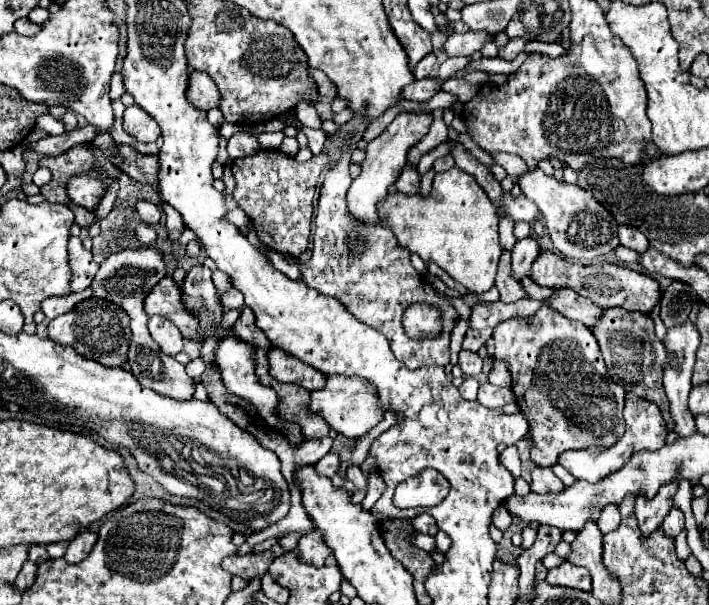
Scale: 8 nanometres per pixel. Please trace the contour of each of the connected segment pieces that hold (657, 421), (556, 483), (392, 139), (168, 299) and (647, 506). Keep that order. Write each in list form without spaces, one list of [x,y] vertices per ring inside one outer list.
[[[628,392],[625,396],[625,405],[623,410],[623,418],[626,423],[626,432],[624,436],[610,448],[584,448],[584,450],[568,450],[564,454],[560,454],[560,464],[578,480],[586,480],[586,482],[600,482],[602,478],[606,478],[608,474],[620,470],[620,466],[624,466],[624,462],[638,450],[660,450],[664,444],[666,444],[666,426],[664,426],[664,420],[660,418],[660,410]]]
[[[536,466],[530,476],[532,476],[532,480],[530,480],[530,490],[536,490],[538,494],[564,490],[564,484],[554,476],[552,468],[538,468],[538,466]]]
[[[402,112],[386,126],[386,130],[378,138],[368,142],[366,160],[362,162],[362,174],[352,182],[346,196],[348,210],[354,218],[362,222],[378,222],[378,210],[376,210],[378,200],[388,196],[388,186],[396,182],[402,168],[406,166],[408,150],[428,134],[430,124],[432,124],[432,112]]]
[[[170,276],[162,278],[154,286],[154,290],[148,294],[148,298],[144,302],[144,308],[146,308],[148,316],[158,314],[158,316],[172,320],[184,338],[188,338],[192,342],[202,342],[200,326],[196,324],[198,320],[192,318],[192,314],[186,310],[184,302],[182,302],[182,290]]]
[[[672,482],[672,486],[664,486],[664,490],[660,490],[660,494],[656,494],[656,498],[652,498],[652,500],[638,498],[634,502],[634,514],[636,514],[638,528],[644,538],[648,538],[670,512],[672,496],[674,496],[676,488],[678,488],[678,482]]]

